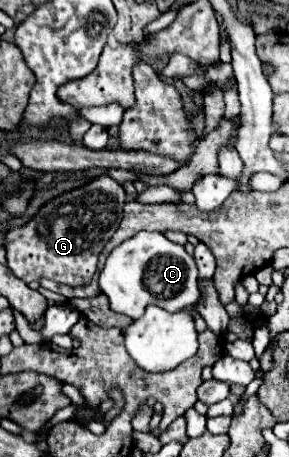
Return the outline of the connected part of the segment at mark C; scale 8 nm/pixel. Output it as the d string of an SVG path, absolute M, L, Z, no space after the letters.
M140 232L112 250L100 272L98 288L108 298L110 310L126 314L132 320L138 320L150 304L156 304L168 312L180 312L194 306L194 302L200 298L194 258L186 254L182 246L156 232Z

